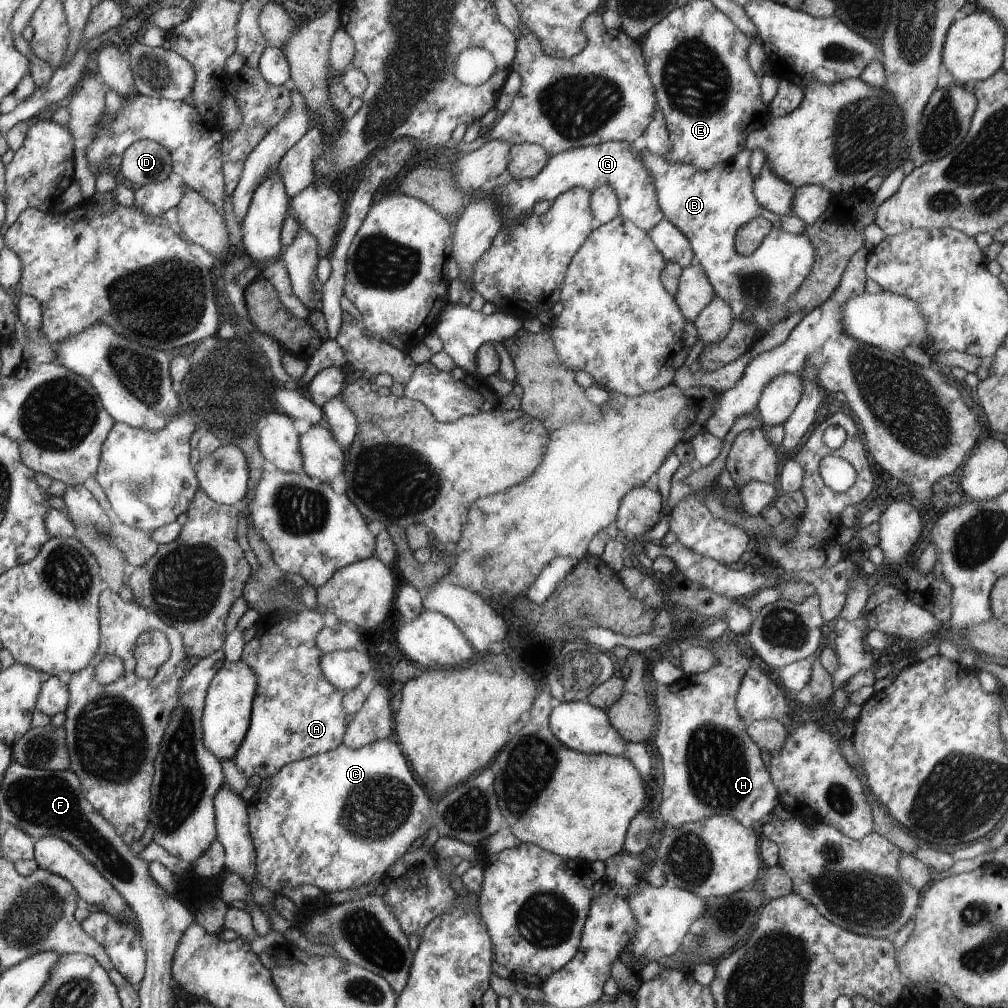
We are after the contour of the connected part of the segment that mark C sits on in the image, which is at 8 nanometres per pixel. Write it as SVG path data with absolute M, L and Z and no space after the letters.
M382 739L359 749L353 749L342 744L327 753L292 761L290 764L283 766L274 777L262 779L255 794L247 802L247 813L250 815L251 839L255 845L255 867L258 884L266 887L277 896L283 890L284 884L286 887L292 888L300 885L314 885L328 894L340 892L340 890L350 890L350 888L356 890L360 886L374 884L374 882L380 883L381 878L386 874L386 870L390 869L396 860L406 856L406 852L412 846L412 842L418 836L426 835L428 830L434 826L432 812L430 812L430 798L428 798L426 790L416 782L412 769L399 743L394 739Z

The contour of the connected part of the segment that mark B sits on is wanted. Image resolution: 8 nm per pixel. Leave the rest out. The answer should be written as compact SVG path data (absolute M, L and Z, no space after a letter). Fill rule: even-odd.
M746 148L730 162L716 165L709 171L697 169L689 164L668 162L663 155L655 155L648 149L637 151L637 153L655 180L659 206L666 219L674 224L680 232L683 232L690 241L693 250L693 264L700 263L704 267L714 286L715 294L727 300L734 317L750 325L757 325L764 331L774 328L778 322L785 321L789 317L787 305L811 274L815 264L816 250L814 242L808 234L803 232L797 235L784 230L782 222L780 222L781 216L762 206L756 198L755 179L748 168L751 151ZM756 217L769 220L772 228L758 249L751 255L741 255L735 249L735 238L738 236L740 228Z

